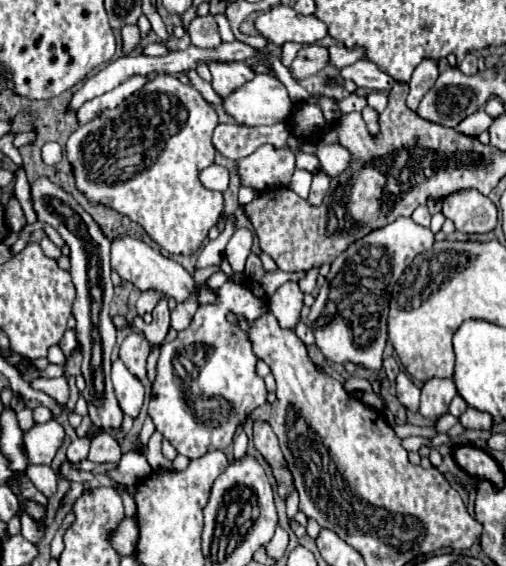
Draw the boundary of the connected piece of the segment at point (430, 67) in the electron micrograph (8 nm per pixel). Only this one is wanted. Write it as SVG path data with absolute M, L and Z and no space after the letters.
M424 59L412 73L412 79L408 83L410 93L408 93L408 107L416 109L420 99L426 95L426 91L434 85L434 81L438 79L438 63L432 59Z

